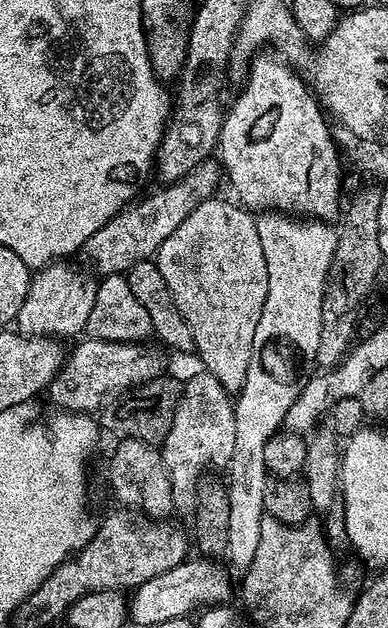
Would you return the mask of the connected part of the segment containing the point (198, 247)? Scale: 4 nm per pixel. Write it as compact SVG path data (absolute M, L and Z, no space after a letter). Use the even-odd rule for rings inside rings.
M221 196L207 198L158 248L154 261L162 272L162 280L172 293L178 312L190 324L194 336L195 353L207 373L218 379L229 392L239 392L246 380L246 372L253 361L252 350L256 346L254 332L262 316L262 308L268 302L268 273L266 256L262 252L262 240L258 240L256 218L235 201L227 202Z

